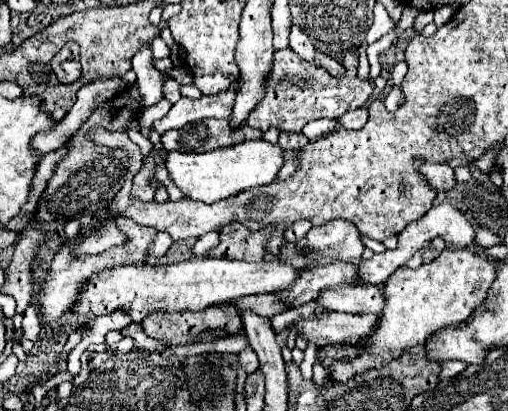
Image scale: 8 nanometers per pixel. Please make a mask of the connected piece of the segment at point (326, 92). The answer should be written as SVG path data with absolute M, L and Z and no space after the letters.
M352 47L340 55L340 65L344 67L342 75L330 75L322 65L308 63L298 57L292 49L274 51L272 71L264 81L264 99L248 113L246 125L268 131L276 127L280 131L300 133L302 127L314 119L332 117L338 119L346 111L364 107L372 95L370 81L358 77L358 47Z

